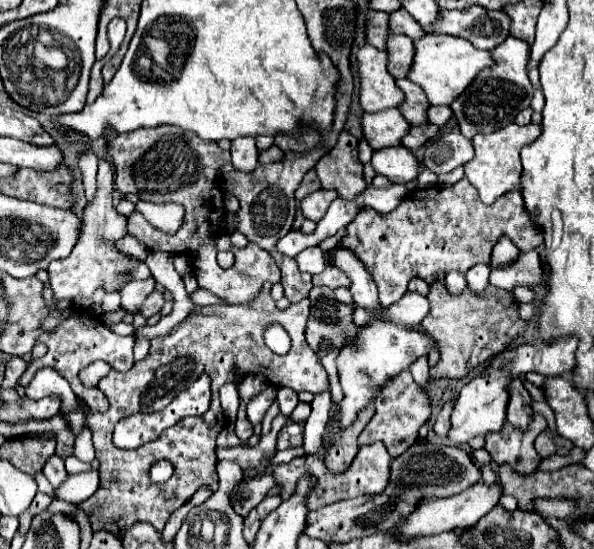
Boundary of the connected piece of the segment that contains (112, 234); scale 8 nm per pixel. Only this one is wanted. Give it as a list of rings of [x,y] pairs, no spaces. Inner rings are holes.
[[[100,160],[98,164],[98,190],[94,194],[94,200],[86,204],[82,218],[80,218],[80,240],[76,242],[74,250],[64,260],[54,260],[48,266],[50,276],[50,288],[54,292],[52,306],[56,306],[62,300],[76,300],[76,298],[90,298],[100,286],[106,292],[120,292],[124,284],[132,280],[144,280],[150,276],[148,266],[144,266],[140,260],[120,252],[116,248],[116,240],[124,238],[128,234],[128,218],[120,212],[116,212],[116,206],[112,202],[114,192],[114,168],[110,160]]]

